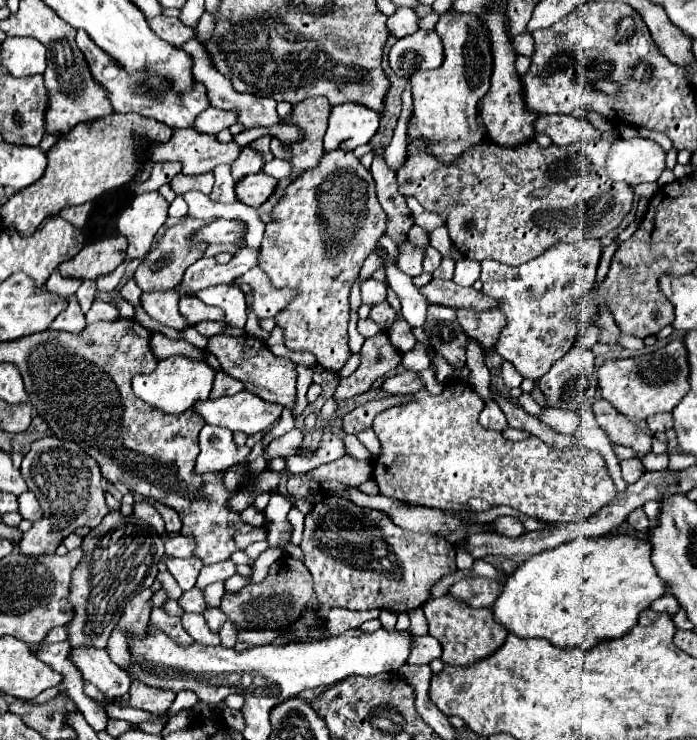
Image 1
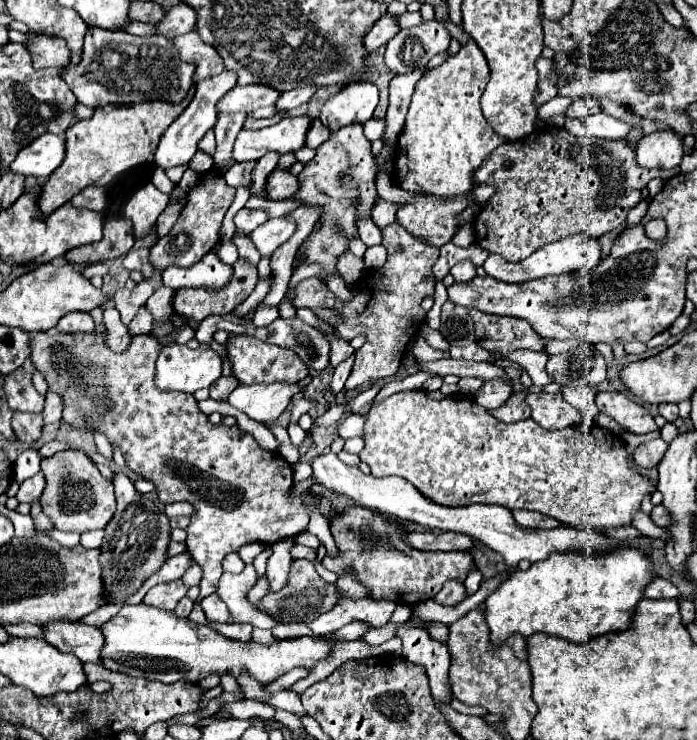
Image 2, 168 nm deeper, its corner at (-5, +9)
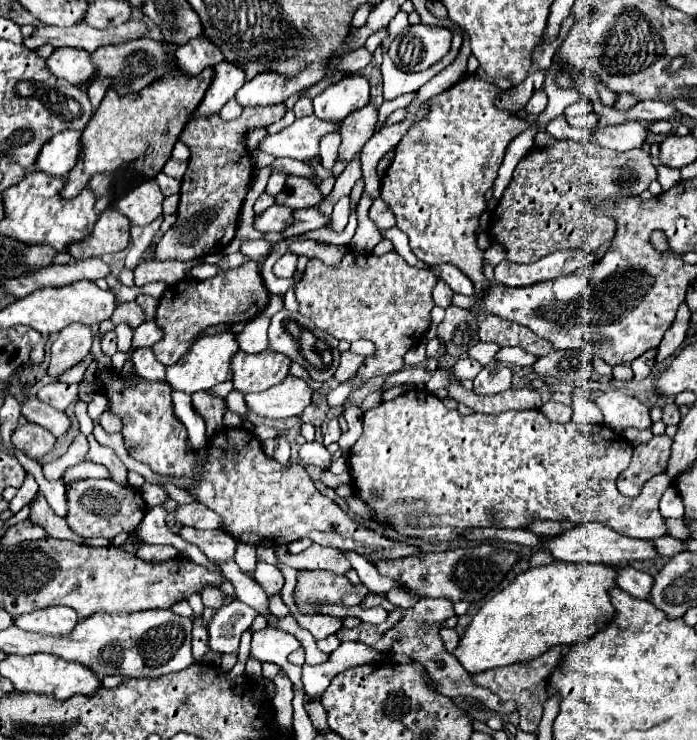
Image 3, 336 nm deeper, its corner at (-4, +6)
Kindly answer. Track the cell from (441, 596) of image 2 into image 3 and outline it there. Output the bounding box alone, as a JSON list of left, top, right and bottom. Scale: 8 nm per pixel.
[337,598,515,714]

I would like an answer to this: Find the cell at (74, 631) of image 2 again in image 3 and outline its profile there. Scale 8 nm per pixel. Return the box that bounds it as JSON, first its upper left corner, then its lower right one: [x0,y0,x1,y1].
[15,606,79,638]

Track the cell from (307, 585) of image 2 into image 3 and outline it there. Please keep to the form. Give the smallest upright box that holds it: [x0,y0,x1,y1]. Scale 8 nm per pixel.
[293,570,367,614]

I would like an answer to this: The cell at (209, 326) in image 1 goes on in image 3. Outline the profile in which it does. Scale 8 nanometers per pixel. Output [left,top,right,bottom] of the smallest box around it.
[273,252,297,278]

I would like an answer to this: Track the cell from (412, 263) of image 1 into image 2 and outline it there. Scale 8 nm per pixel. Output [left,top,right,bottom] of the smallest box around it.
[294,222,438,391]

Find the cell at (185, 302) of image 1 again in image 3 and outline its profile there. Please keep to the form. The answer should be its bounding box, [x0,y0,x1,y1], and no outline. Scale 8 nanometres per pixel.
[153,262,269,366]

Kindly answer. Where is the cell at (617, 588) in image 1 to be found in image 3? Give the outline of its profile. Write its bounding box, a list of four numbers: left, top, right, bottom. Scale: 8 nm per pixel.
[453,560,617,674]

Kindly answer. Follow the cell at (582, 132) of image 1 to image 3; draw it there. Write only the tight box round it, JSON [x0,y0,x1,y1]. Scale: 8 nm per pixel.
[593,120,647,150]

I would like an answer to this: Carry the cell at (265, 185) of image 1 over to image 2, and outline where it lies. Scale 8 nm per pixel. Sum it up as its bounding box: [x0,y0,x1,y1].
[266,171,298,201]

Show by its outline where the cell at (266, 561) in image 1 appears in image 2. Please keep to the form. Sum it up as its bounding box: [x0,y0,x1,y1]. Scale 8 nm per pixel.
[250,577,268,611]

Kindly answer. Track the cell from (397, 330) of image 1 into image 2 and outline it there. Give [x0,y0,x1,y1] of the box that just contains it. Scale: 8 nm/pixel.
[364,245,386,269]

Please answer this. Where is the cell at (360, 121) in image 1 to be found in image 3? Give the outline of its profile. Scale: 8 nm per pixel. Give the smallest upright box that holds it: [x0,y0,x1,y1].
[313,76,369,124]

